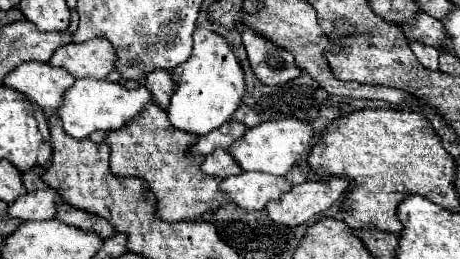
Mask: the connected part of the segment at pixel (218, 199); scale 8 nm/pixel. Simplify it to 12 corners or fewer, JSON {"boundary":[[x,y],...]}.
{"boundary":[[154,106],[102,132],[116,176],[142,176],[170,224],[226,202],[194,134]]}

